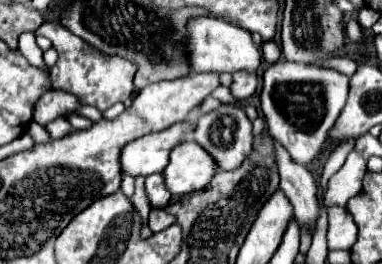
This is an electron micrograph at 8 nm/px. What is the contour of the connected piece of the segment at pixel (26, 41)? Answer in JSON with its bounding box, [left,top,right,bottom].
[18,33,46,69]

